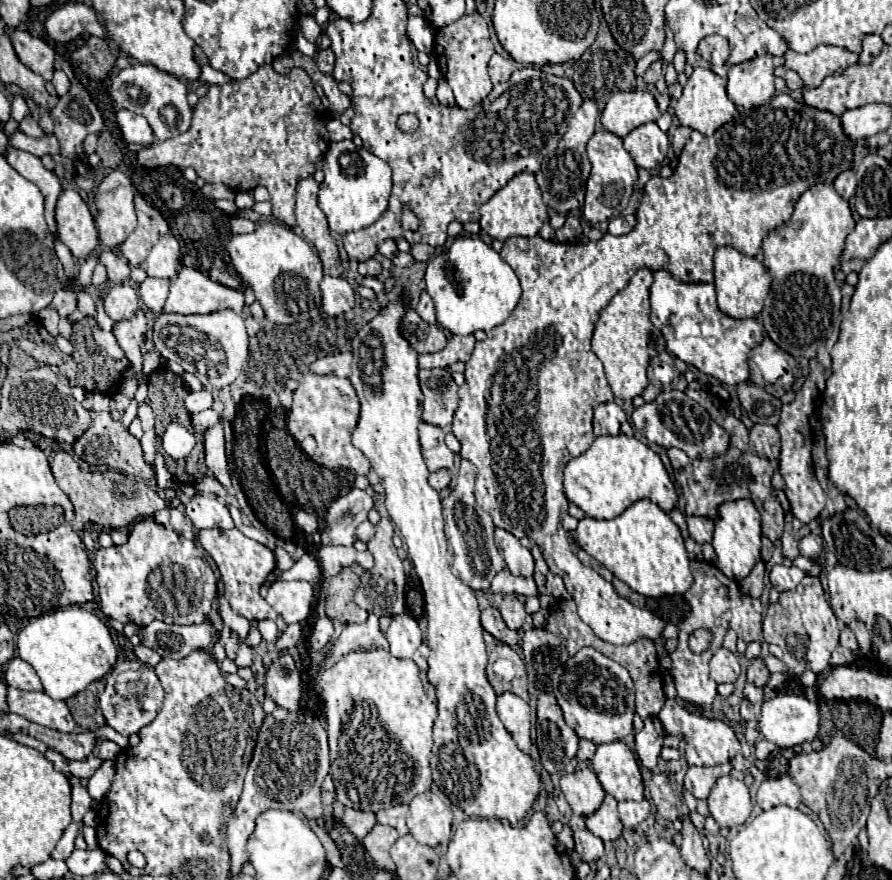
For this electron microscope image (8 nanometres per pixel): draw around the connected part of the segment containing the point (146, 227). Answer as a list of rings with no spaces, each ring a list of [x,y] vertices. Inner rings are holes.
[[[140,193],[134,195],[134,205],[138,215],[138,227],[120,245],[120,253],[126,257],[130,265],[134,263],[134,267],[138,267],[140,263],[146,261],[146,255],[150,253],[150,249],[160,241],[162,235],[170,231],[170,227],[166,219],[158,213],[158,209],[148,205]]]

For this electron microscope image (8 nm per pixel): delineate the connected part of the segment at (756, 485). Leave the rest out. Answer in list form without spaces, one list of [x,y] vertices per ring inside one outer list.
[[[686,389],[686,393],[694,401],[698,401],[710,413],[710,417],[718,425],[724,425],[724,429],[732,435],[730,449],[726,451],[726,455],[710,459],[710,461],[688,461],[692,471],[686,471],[686,473],[692,473],[692,479],[678,479],[680,471],[684,471],[682,467],[678,467],[678,449],[668,449],[668,457],[670,457],[672,469],[674,469],[674,477],[682,487],[682,495],[686,497],[686,515],[702,515],[702,517],[714,519],[720,503],[724,503],[728,499],[740,499],[740,497],[750,499],[750,495],[756,495],[754,497],[754,499],[758,499],[756,507],[762,515],[762,533],[772,543],[776,543],[782,537],[782,529],[784,529],[784,509],[782,509],[780,501],[774,497],[774,489],[772,489],[772,483],[770,483],[772,473],[774,473],[772,465],[768,463],[768,459],[760,459],[750,451],[750,447],[748,447],[748,429],[744,427],[744,423],[740,419],[736,419],[732,413],[728,413],[720,405],[720,399],[714,393],[694,391],[694,389]]]

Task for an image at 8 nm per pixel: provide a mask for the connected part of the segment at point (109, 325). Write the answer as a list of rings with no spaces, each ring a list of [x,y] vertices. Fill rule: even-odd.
[[[98,301],[98,315],[96,315],[96,321],[98,321],[98,325],[100,325],[104,331],[114,331],[114,327],[116,327],[116,321],[112,321],[112,319],[104,313],[102,301]]]

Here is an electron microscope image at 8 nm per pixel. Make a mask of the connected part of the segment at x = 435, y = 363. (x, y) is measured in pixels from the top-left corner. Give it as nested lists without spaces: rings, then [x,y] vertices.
[[[452,335],[442,351],[420,355],[418,357],[418,367],[434,369],[434,367],[448,367],[456,361],[468,361],[470,355],[472,355],[474,343],[476,343],[476,339],[472,335],[468,335],[468,337]]]

